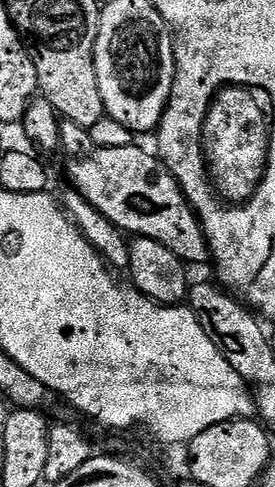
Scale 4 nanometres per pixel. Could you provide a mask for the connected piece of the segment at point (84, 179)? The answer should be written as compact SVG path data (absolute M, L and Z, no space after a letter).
M139 144L122 148L96 148L87 158L77 158L68 163L71 189L80 193L102 217L125 235L158 240L158 244L166 244L166 248L170 248L170 252L174 252L174 256L178 256L185 264L209 261L208 241L200 226L200 219L186 200L175 176L164 167L155 153L147 154Z

